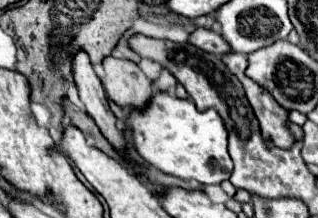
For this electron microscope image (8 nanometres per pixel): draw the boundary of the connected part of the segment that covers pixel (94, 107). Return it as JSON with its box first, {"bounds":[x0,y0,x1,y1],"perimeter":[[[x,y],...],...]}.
{"bounds":[72,50,126,152],"perimeter":[[[84,50],[74,52],[72,74],[74,74],[76,88],[78,88],[78,96],[80,96],[82,104],[86,106],[86,112],[94,118],[94,122],[98,124],[102,134],[108,138],[108,142],[116,150],[122,152],[122,148],[126,144],[124,136],[122,136],[122,130],[116,128],[116,116],[108,108],[108,100],[106,100],[106,92],[102,88],[102,82],[96,76],[96,72],[90,64],[90,58],[86,56]]]}

